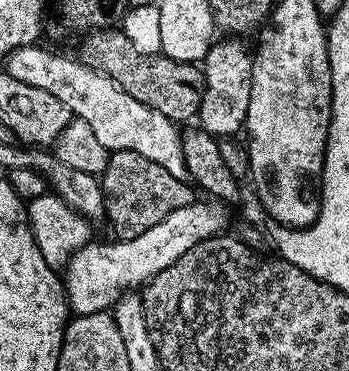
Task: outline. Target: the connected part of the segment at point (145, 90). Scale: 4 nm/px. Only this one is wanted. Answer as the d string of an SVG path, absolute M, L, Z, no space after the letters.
M94 30L82 40L85 41L79 53L81 63L119 82L119 86L123 86L131 98L143 102L143 106L159 110L159 114L174 122L189 120L192 116L194 119L200 113L201 99L205 93L205 74L197 64L175 62L160 54L142 56L121 30Z

